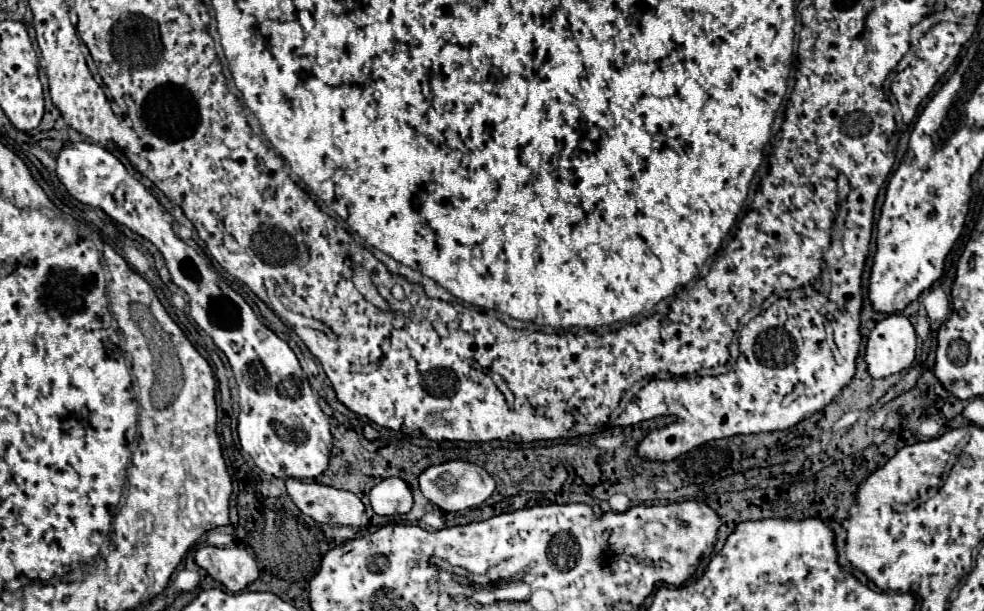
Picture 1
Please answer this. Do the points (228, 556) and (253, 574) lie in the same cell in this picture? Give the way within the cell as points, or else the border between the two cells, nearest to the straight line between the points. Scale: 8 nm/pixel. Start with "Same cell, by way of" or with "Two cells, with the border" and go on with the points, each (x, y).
Same cell, by way of (248, 564)

